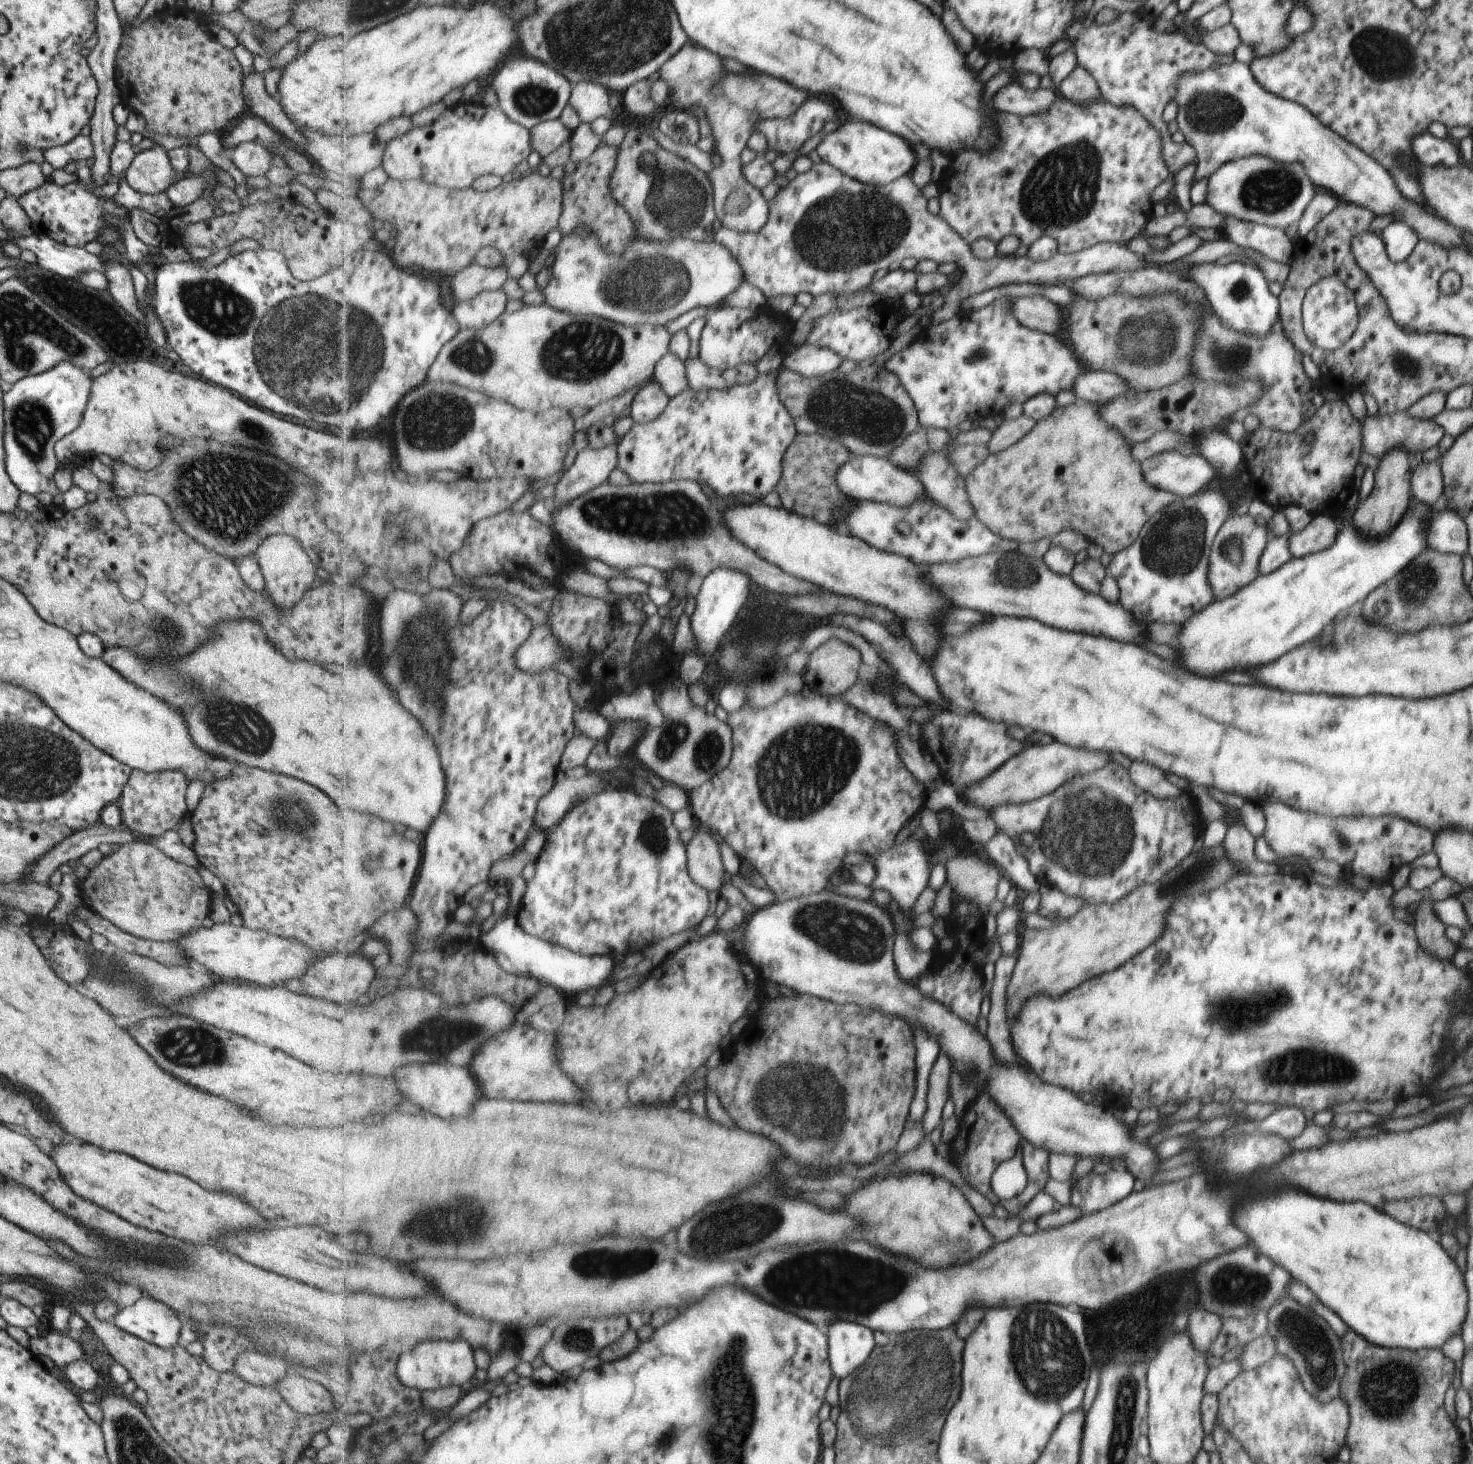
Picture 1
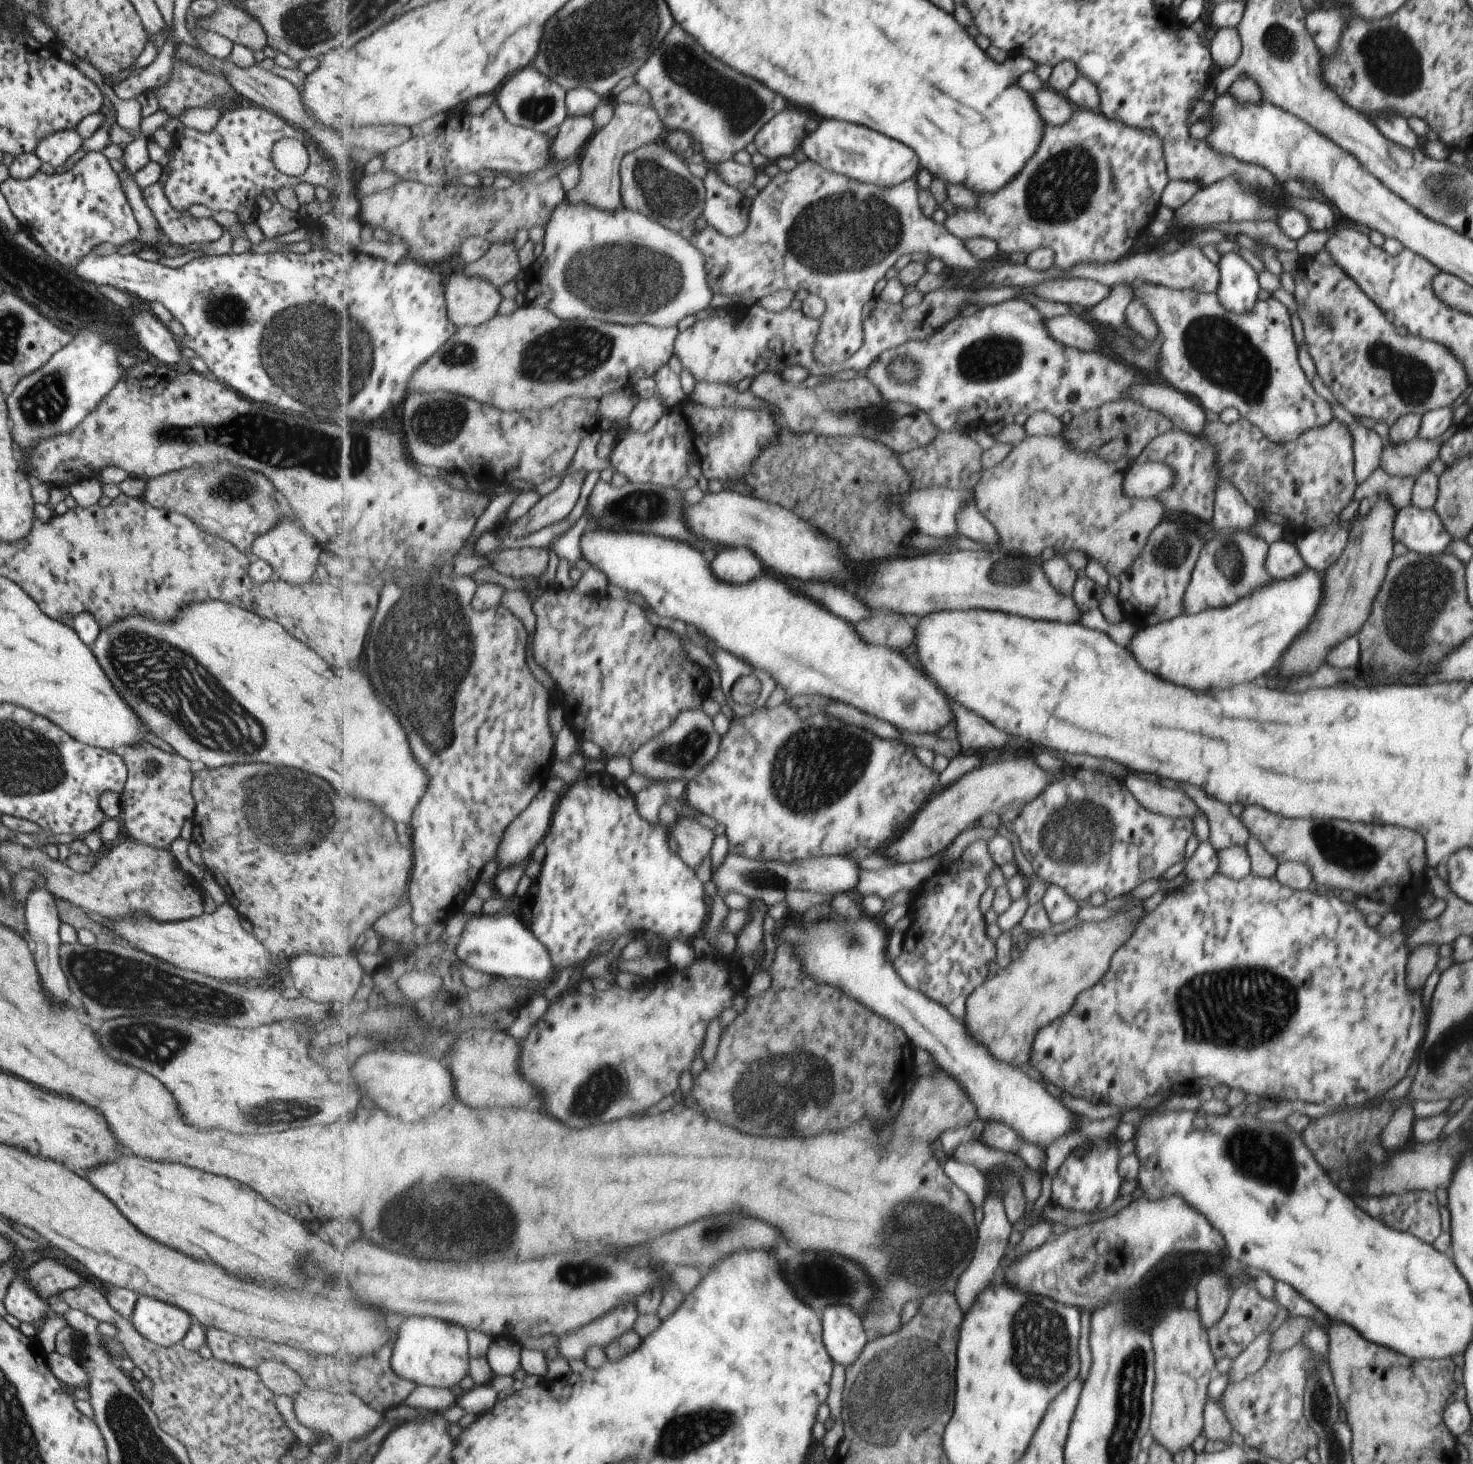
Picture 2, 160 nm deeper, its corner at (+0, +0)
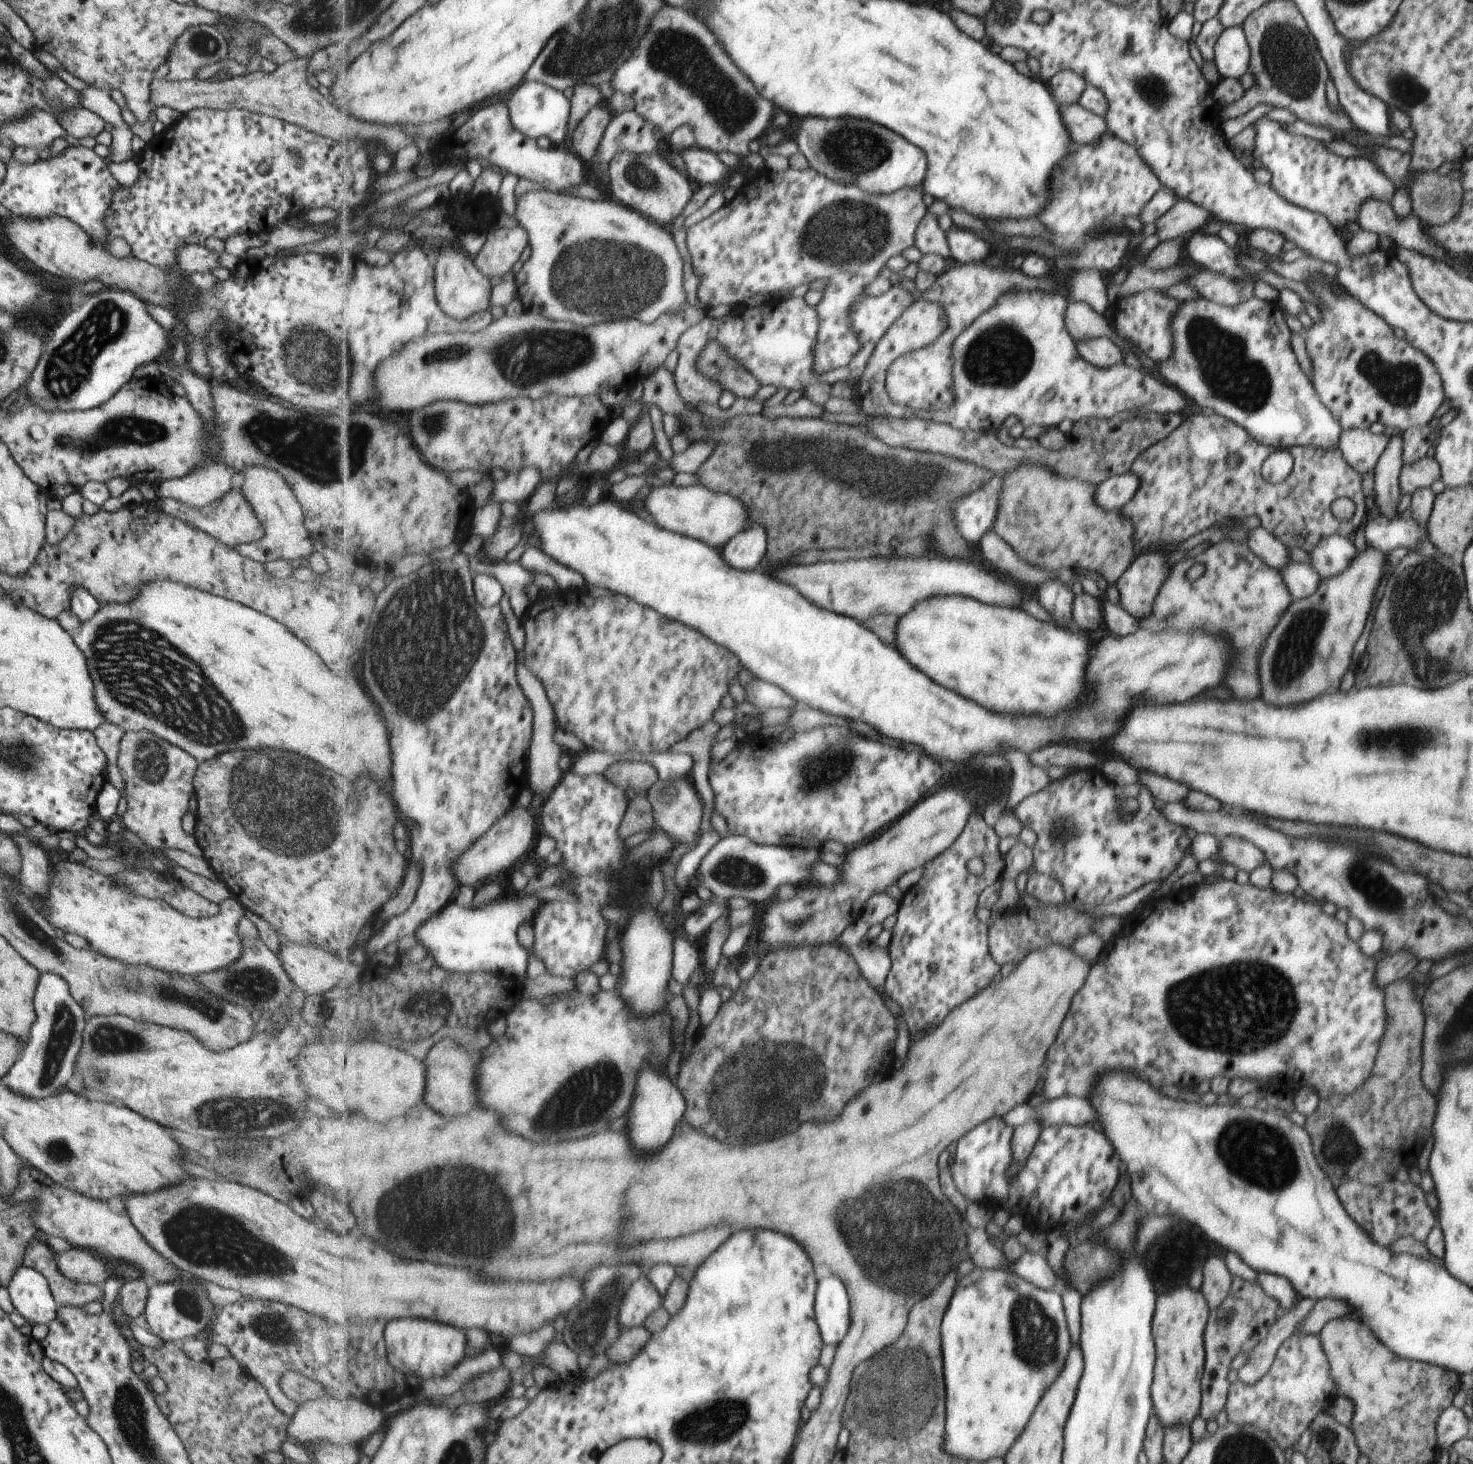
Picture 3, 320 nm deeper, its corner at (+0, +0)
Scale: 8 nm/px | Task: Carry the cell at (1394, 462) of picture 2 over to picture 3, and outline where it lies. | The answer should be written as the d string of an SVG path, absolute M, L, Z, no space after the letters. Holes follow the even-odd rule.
M1424 456L1420 460L1416 460L1414 464L1403 464L1402 472L1399 477L1399 487L1402 493L1410 493L1419 491L1420 488L1432 486L1432 482L1436 482L1440 478L1440 468L1438 461L1432 457Z

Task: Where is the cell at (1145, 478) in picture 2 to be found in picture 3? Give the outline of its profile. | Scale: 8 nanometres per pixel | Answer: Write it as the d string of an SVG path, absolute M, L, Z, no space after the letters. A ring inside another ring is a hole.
M1128 472L1104 480L1096 488L1096 504L1102 510L1121 510L1140 487L1136 474Z

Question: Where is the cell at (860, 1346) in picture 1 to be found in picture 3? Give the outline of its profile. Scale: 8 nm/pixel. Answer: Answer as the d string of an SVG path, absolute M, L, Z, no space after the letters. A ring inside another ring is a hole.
M837 1275L819 1282L816 1313L824 1341L840 1346L848 1338L853 1324L851 1295L847 1285Z

